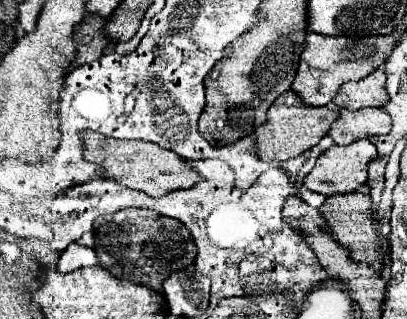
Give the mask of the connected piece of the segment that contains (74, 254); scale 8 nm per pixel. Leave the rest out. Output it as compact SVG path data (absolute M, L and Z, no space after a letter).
M71 243L59 257L59 265L57 265L57 271L59 273L71 273L79 267L87 267L87 265L95 265L97 263L97 257L95 257L95 251L89 249L89 247L83 247L83 245L77 245L77 243Z

